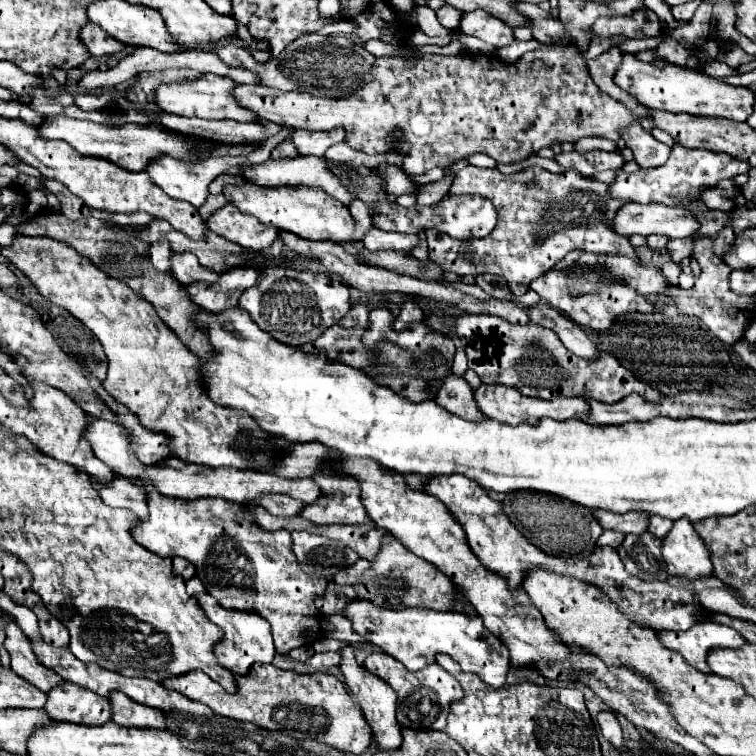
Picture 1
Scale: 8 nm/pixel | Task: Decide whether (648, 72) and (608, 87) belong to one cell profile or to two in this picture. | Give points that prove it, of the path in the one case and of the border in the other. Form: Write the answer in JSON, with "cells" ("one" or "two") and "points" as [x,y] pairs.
{"cells":"two","points":[[623,52],[622,65],[616,71],[613,82],[620,89],[634,97],[634,99],[637,99],[638,103],[641,103],[642,109]]}

